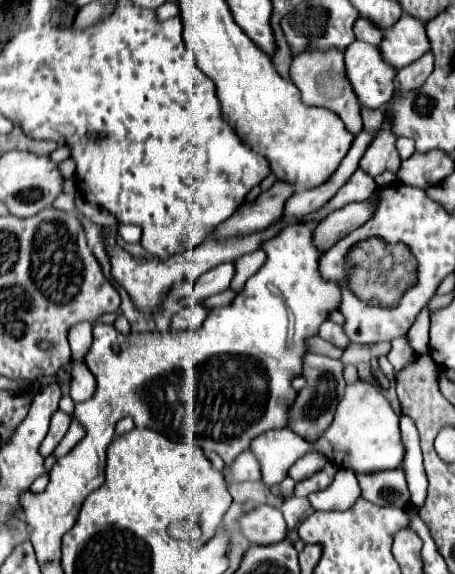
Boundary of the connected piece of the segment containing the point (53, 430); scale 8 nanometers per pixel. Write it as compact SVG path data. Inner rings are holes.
M64 412L52 414L48 434L46 434L46 438L44 438L44 444L40 444L40 454L42 454L42 456L48 456L48 454L58 446L58 442L60 442L62 436L66 434L68 426L70 426L70 416L68 416L68 414L64 414Z

